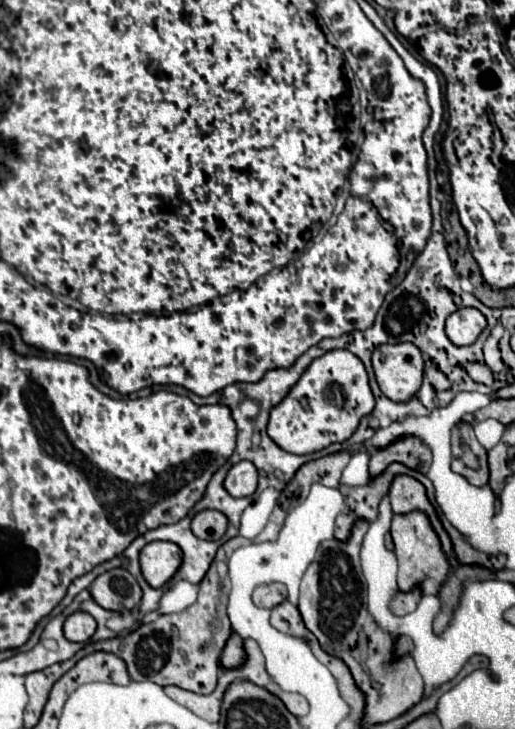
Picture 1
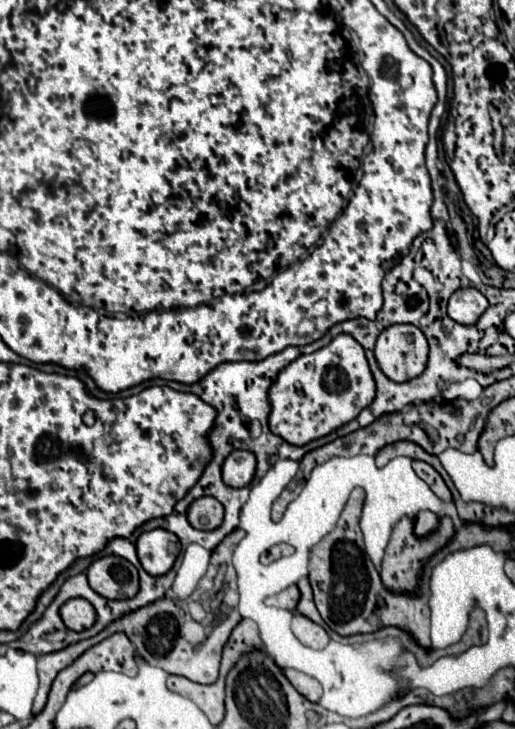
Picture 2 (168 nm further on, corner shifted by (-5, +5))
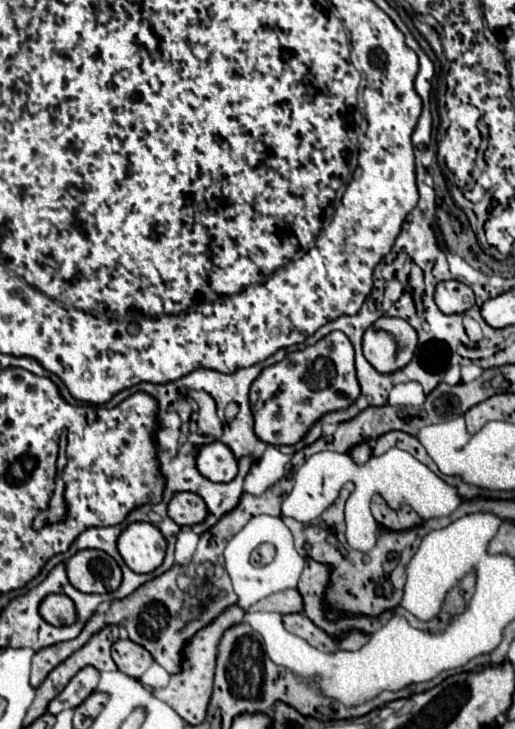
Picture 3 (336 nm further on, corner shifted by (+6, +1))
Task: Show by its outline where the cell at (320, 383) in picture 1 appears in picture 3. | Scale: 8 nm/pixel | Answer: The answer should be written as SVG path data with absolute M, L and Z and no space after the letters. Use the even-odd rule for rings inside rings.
M335 330L335 332L327 334L325 338L321 338L319 342L315 342L313 346L305 346L303 350L287 352L281 362L263 368L263 372L255 378L255 382L251 384L251 392L249 392L249 402L251 402L251 410L253 410L253 418L255 418L255 434L263 442L275 444L275 446L277 444L297 444L323 414L351 406L359 394L361 394L361 388L359 388L359 382L355 376L353 344L349 342L349 338L343 332Z

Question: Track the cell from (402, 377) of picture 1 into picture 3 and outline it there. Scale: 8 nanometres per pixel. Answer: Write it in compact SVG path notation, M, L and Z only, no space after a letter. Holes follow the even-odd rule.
M381 316L363 334L363 354L381 374L403 368L415 352L417 332L403 318Z

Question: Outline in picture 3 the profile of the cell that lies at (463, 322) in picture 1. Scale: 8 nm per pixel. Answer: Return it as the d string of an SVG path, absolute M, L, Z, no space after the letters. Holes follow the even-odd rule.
M445 280L435 288L435 304L445 314L459 314L475 304L475 296L467 284L459 280Z

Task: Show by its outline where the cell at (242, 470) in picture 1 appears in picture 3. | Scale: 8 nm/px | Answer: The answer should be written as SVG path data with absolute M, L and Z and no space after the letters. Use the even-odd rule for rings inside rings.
M223 442L203 444L195 456L195 464L211 482L231 482L237 476L237 460Z

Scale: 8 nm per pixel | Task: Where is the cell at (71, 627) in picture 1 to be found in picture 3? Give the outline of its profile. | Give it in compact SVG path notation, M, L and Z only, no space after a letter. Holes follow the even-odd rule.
M65 594L45 596L45 600L39 604L39 614L45 622L49 622L53 626L69 626L77 618L73 600Z

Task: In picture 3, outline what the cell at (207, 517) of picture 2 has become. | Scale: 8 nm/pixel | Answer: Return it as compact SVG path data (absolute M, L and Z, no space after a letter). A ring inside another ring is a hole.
M177 492L171 498L167 512L169 512L171 520L177 522L179 526L193 526L193 524L203 522L207 518L203 498L193 492Z

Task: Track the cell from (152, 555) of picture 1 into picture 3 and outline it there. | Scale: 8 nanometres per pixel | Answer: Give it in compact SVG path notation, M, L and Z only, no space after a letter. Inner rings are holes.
M149 522L129 524L117 540L121 558L133 572L139 574L153 572L157 566L161 566L165 558L165 546L167 542L159 528Z

